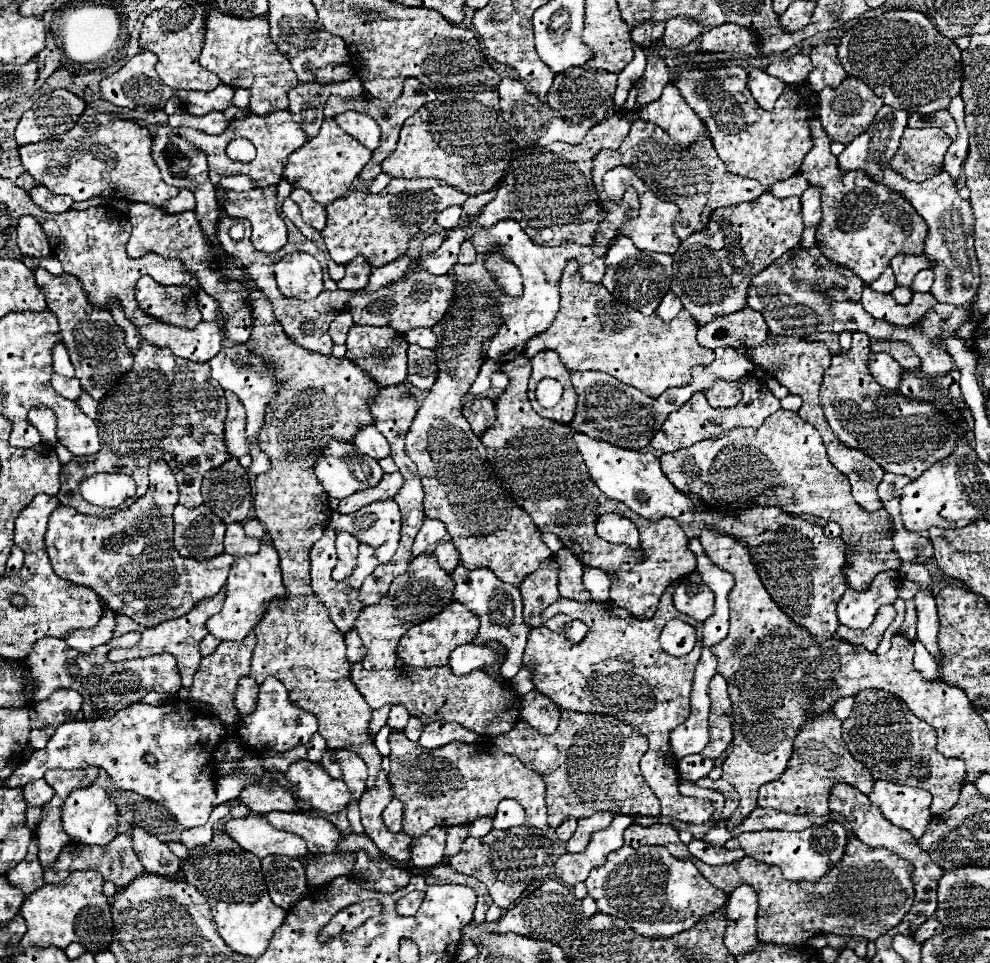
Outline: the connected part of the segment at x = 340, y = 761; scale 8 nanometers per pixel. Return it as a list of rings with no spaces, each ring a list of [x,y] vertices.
[[[327,749],[319,763],[331,777],[343,779],[347,783],[351,793],[349,803],[357,803],[365,791],[367,779],[367,767],[363,759],[349,749]]]

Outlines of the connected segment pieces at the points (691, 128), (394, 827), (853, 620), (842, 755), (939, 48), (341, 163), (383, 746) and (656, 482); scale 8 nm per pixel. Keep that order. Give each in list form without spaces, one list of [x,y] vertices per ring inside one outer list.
[[[671,83],[665,85],[657,101],[643,105],[637,113],[643,121],[655,123],[663,131],[667,131],[679,147],[689,147],[699,137],[707,135],[705,123],[685,103],[685,99],[679,95],[679,91],[675,91],[675,85]]]
[[[393,799],[382,814],[385,825],[394,833],[402,830],[403,805],[399,799]]]
[[[881,571],[865,591],[853,591],[847,587],[837,603],[839,623],[849,629],[867,629],[881,605],[895,603],[897,585],[899,571]]]
[[[835,715],[815,717],[811,723],[803,725],[803,731],[799,731],[799,739],[795,739],[795,751],[787,771],[779,779],[759,789],[757,805],[781,809],[787,813],[827,815],[829,813],[827,795],[831,791],[831,783],[837,781],[845,781],[867,795],[873,791],[873,783],[875,783],[869,769],[857,759],[853,759],[849,749],[843,745],[841,721],[835,719]]]
[[[889,9],[879,17],[859,19],[841,37],[837,45],[837,53],[847,75],[863,79],[863,83],[867,83],[875,91],[875,95],[883,99],[885,105],[905,109],[907,113],[917,111],[927,115],[939,109],[947,109],[949,99],[959,95],[961,91],[961,71],[957,71],[961,61],[961,51],[951,39],[943,37],[921,11]]]
[[[325,119],[319,135],[289,155],[283,173],[291,185],[303,187],[313,195],[315,201],[327,205],[349,191],[353,179],[359,175],[359,171],[365,167],[369,159],[371,151],[367,147],[363,147],[357,139],[347,135],[333,119]]]
[[[383,727],[377,735],[375,735],[375,745],[379,747],[379,753],[383,755],[383,757],[389,757],[389,729],[387,727]]]
[[[573,431],[571,437],[573,437],[573,443],[577,445],[579,453],[583,455],[583,461],[591,473],[593,483],[609,499],[625,503],[631,511],[635,511],[637,515],[641,515],[645,519],[659,519],[659,517],[667,515],[667,517],[677,519],[679,523],[693,523],[693,513],[695,513],[693,501],[671,485],[671,481],[663,475],[663,471],[659,467],[659,459],[651,451],[623,449],[623,447],[611,445],[603,439],[591,439],[589,435],[585,435],[581,431]]]

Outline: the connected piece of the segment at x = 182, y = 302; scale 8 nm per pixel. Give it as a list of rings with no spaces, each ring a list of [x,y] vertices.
[[[143,275],[135,287],[135,297],[139,307],[159,321],[179,327],[195,327],[201,321],[197,293],[187,285],[159,285]]]

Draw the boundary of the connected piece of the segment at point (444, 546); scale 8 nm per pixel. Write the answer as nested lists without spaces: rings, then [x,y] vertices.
[[[441,541],[439,545],[437,545],[437,549],[435,549],[435,557],[437,557],[437,561],[439,561],[439,565],[447,571],[447,573],[451,573],[457,565],[459,565],[459,555],[457,555],[457,551],[455,551],[455,545],[451,543],[451,541]]]

